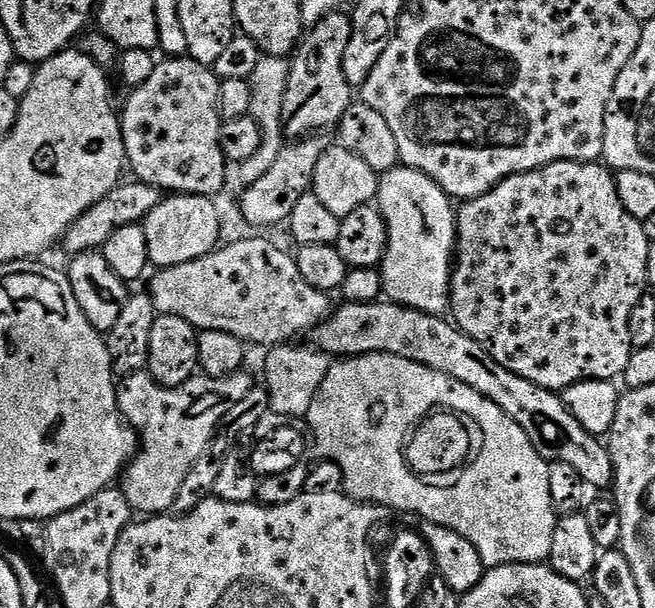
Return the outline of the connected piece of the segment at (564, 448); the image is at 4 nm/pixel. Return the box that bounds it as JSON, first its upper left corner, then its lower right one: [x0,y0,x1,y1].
[514,376,616,485]

